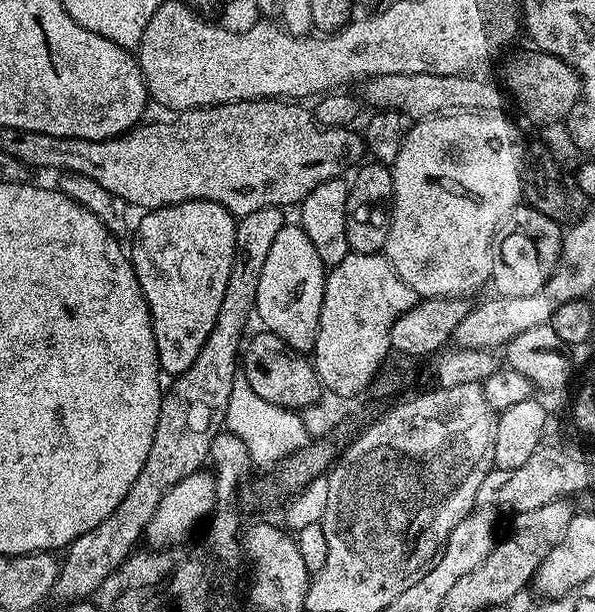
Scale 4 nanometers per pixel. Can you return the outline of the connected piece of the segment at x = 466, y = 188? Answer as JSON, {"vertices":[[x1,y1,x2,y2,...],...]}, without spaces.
{"vertices":[[447,112,440,116,429,116,426,120,419,120,411,123,406,129,406,137,404,138,404,146,400,146,400,154,396,154,396,162,392,165,394,173,394,202,390,214,390,233,388,234,388,242,384,249,384,255,390,259,392,266,396,270,396,274,400,274,400,278,404,278,404,282,408,282,408,286,412,286,412,290,416,290,419,298,437,298,439,296,453,296,455,298,469,297,469,292,474,292,482,283,490,280,490,267,492,266,492,254,490,253,490,243,494,240,496,230,504,222,506,215,512,209,519,207,522,200,522,169,526,166,526,150,527,141,522,141,522,132,506,117,502,112]]}

